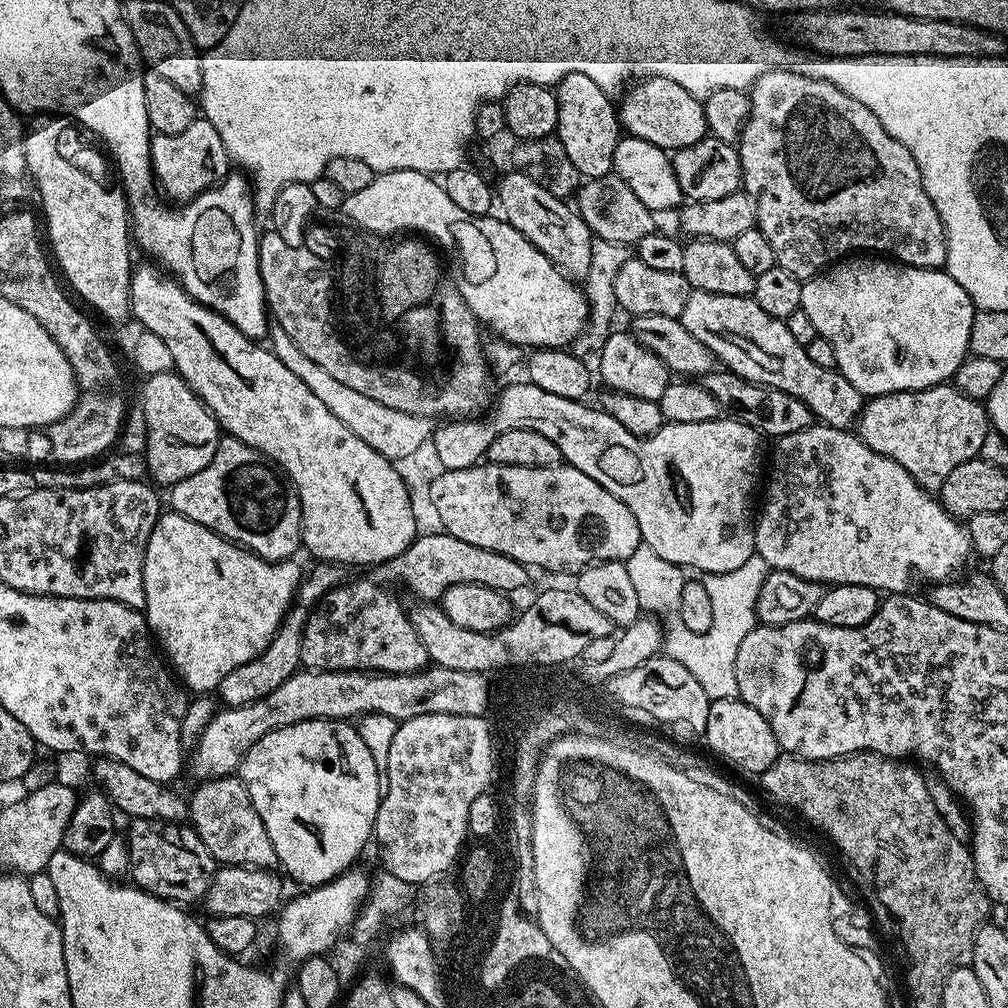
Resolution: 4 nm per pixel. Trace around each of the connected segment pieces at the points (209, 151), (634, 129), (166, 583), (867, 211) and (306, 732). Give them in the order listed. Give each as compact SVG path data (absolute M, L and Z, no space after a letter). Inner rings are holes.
M197 118L182 134L153 135L152 169L159 187L176 199L173 201L187 202L220 184L229 175L230 161L218 130L214 130L209 120Z
M650 76L641 79L623 93L622 99L624 101L618 104L618 115L627 135L637 136L665 150L694 146L709 135L708 116L700 105L703 103L668 78Z
M168 510L161 515L146 546L146 602L143 611L146 613L148 627L158 637L159 647L170 661L175 675L193 693L216 690L231 671L238 670L244 663L251 662L267 650L284 617L293 607L302 584L300 568L292 563L296 562L263 560L247 548L223 540L218 533L211 532L198 522L190 522L190 518L179 516L174 511Z
M777 70L759 76L750 89L750 99L749 116L738 141L740 165L744 171L742 188L750 198L754 198L756 227L760 228L762 234L766 234L766 239L770 241L779 268L786 270L791 276L795 276L797 280L803 282L819 276L829 266L849 254L887 254L899 263L909 264L911 268L943 269L947 265L948 236L944 232L944 223L934 202L926 194L920 171L910 150L906 150L906 146L902 146L902 142L895 140L866 106L862 106L848 94L842 94L842 90L838 90L830 82L819 80L810 74L804 73L803 76L800 70Z
M308 720L291 728L267 732L246 756L247 763L252 763L242 772L248 798L266 826L279 867L284 867L298 883L304 884L300 886L327 884L351 869L356 855L374 832L382 795L382 772L376 769L376 760L367 742L352 726L335 720Z

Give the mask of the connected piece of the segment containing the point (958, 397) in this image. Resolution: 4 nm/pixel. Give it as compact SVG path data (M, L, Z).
M948 382L932 388L917 388L915 392L891 392L885 396L871 397L861 410L858 421L858 435L864 444L870 446L870 450L898 462L898 466L910 473L925 490L939 490L942 482L950 478L950 470L954 470L954 466L977 459L989 430L987 407L981 401L962 394Z

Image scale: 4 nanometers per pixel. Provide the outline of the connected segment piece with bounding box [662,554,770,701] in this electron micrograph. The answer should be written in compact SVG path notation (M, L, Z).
M753 555L738 570L730 570L722 574L711 574L707 577L710 602L714 606L714 622L710 630L691 632L679 622L673 622L662 636L663 651L671 658L682 662L698 682L702 682L702 690L706 690L709 701L735 700L739 697L736 681L736 659L738 646L742 646L742 638L757 627L756 603L759 592L769 574L769 567L762 557Z

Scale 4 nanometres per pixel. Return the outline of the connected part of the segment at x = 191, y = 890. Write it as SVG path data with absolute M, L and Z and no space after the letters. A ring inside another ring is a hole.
M172 824L165 832L148 828L127 837L126 843L131 861L130 876L136 879L133 880L135 887L157 895L161 900L179 902L184 906L188 906L191 900L203 901L207 897L218 864L191 827L179 828Z

